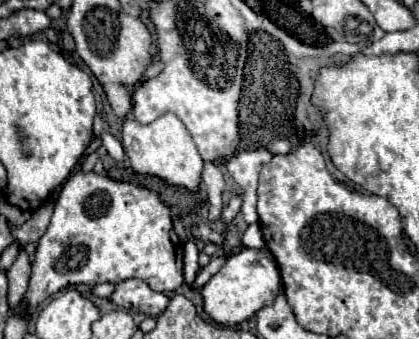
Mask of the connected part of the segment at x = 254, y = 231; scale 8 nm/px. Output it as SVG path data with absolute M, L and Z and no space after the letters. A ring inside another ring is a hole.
M250 224L248 230L246 230L244 236L242 236L242 242L244 242L244 246L248 246L248 248L262 248L262 246L264 246L264 238L262 238L260 226L258 226L258 224Z

